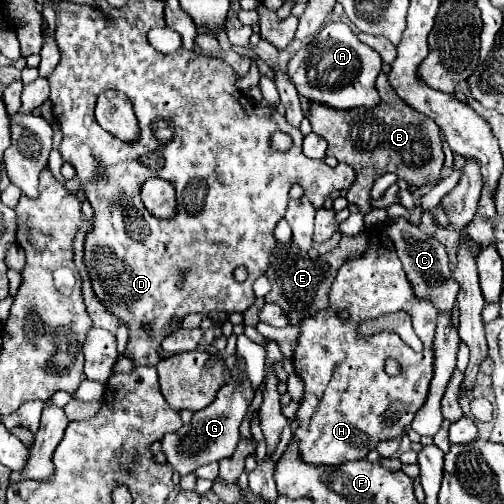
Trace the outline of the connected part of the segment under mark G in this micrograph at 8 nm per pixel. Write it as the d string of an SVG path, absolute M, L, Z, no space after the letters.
M230 360L226 362L226 368L228 368L228 380L216 392L214 402L208 404L206 408L194 412L190 426L184 424L180 430L164 436L164 440L162 440L162 452L166 454L168 462L176 468L176 472L180 476L194 472L202 464L218 462L222 458L232 456L238 442L240 442L240 430L238 428L248 414L250 402L254 398L254 388L252 388L248 374L238 370Z

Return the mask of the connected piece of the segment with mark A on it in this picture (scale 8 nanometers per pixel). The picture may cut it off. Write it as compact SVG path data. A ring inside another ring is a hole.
M332 22L322 28L322 32L288 64L290 80L296 90L308 100L320 100L332 108L350 110L350 108L372 108L380 102L376 92L376 76L380 74L382 60L376 50L362 44L356 34L344 22Z

